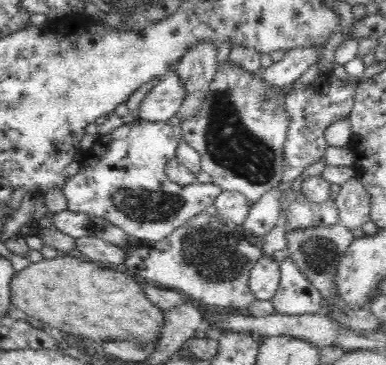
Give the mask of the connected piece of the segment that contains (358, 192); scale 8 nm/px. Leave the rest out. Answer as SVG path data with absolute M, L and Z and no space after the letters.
M356 177L341 186L336 198L340 223L350 231L360 234L363 226L370 221L369 195Z

